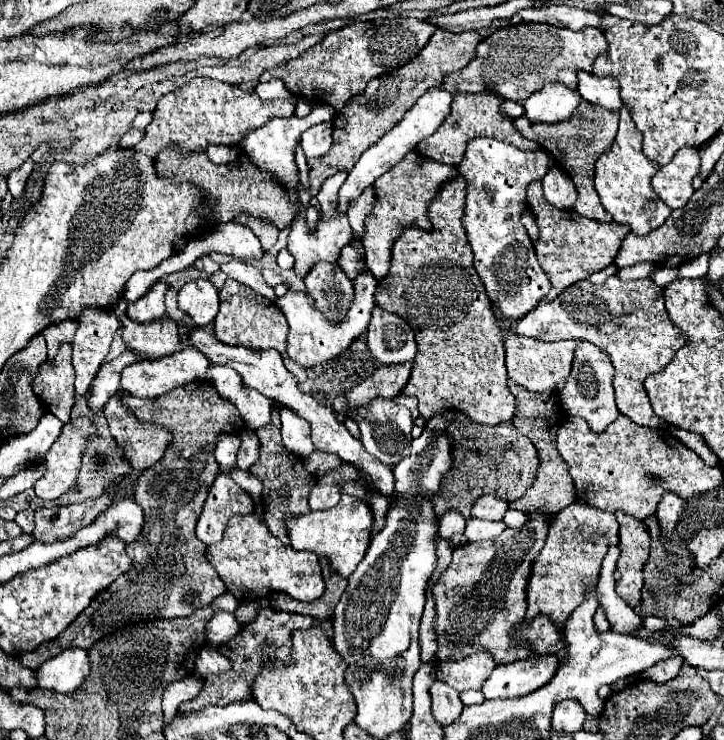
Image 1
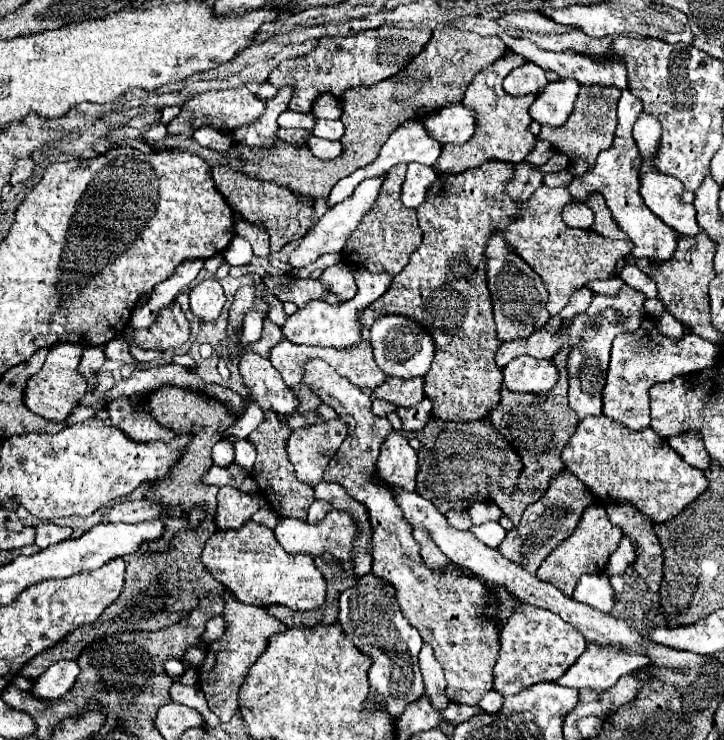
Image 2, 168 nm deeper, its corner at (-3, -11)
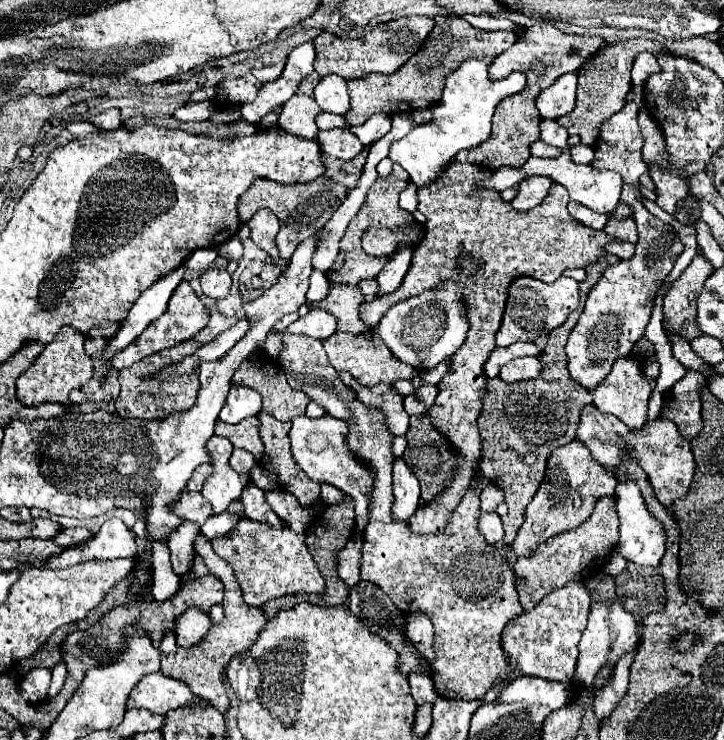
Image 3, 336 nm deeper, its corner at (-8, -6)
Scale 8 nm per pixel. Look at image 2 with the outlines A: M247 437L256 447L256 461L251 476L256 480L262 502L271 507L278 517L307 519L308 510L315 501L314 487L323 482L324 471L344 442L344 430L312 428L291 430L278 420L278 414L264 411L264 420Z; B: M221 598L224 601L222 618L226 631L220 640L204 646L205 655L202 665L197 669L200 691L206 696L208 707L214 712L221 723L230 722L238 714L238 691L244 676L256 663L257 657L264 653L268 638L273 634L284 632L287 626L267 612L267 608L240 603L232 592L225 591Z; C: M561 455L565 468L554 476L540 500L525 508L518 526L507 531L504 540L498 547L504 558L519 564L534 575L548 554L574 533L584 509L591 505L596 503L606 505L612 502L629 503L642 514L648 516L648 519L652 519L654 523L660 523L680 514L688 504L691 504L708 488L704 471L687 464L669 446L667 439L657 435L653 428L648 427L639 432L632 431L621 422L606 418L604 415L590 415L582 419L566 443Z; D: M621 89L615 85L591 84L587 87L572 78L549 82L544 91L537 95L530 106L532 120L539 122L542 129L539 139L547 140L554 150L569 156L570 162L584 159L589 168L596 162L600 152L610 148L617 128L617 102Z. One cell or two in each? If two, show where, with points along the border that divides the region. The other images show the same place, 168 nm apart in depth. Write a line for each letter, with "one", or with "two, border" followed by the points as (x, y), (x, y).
A: two, border (292, 430), (286, 443), (287, 458), (292, 464), (295, 475), (301, 481), (313, 487)
B: one
C: two, border (565, 468), (583, 484), (597, 502)
D: two, border (581, 87), (577, 91), (573, 108), (567, 118), (560, 125), (542, 126)

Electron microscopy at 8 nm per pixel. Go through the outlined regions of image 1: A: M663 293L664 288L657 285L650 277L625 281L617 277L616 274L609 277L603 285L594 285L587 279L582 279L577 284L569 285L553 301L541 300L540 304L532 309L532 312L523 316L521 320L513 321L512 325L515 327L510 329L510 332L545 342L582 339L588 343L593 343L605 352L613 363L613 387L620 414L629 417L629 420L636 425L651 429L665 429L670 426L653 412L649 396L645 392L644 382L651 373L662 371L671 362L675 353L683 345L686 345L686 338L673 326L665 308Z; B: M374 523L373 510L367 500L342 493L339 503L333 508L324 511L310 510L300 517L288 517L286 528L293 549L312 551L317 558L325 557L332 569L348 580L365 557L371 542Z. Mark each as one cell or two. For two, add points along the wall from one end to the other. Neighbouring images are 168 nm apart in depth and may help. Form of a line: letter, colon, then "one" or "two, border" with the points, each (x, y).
A: one
B: one

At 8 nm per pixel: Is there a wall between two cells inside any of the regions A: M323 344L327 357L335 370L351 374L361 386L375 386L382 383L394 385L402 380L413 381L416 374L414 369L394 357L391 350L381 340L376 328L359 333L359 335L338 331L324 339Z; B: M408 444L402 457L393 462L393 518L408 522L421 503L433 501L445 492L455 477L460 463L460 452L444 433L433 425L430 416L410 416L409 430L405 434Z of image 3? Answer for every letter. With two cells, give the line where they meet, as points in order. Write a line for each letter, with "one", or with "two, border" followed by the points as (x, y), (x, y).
A: one
B: two, border (402, 457), (419, 483), (419, 499), (421, 502)

